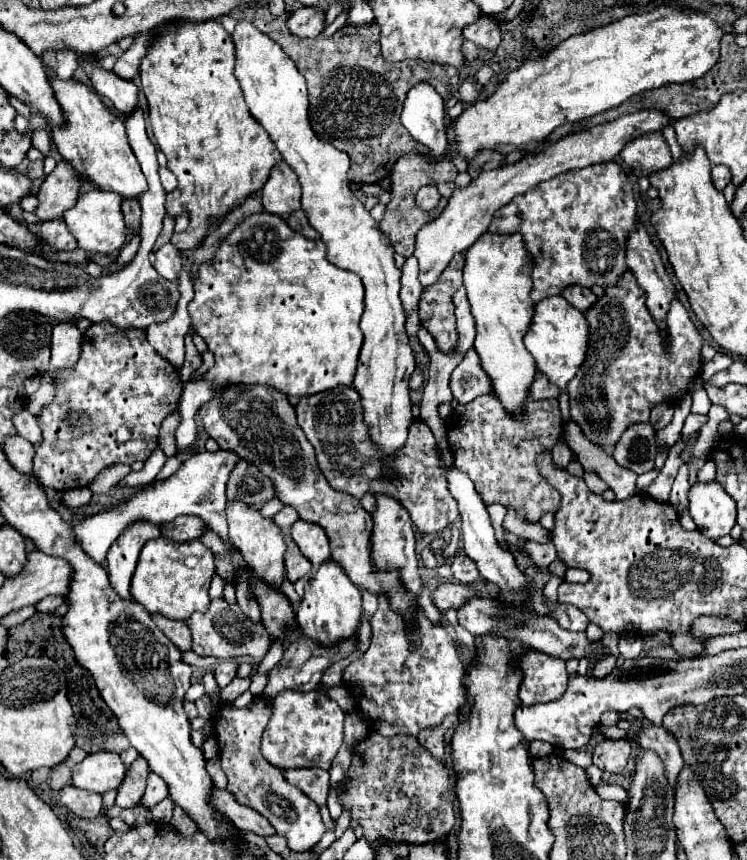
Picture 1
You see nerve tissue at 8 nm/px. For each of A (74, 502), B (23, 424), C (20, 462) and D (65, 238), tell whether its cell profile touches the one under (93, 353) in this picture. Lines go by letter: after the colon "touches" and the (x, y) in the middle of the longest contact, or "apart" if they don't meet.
A: touches (75, 488)
B: touches (39, 428)
C: touches (32, 459)
D: apart

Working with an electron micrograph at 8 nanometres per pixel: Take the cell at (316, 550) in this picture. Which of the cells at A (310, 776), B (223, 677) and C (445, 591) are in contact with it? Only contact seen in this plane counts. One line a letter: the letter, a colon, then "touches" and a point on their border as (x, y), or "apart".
A: apart
B: apart
C: apart

